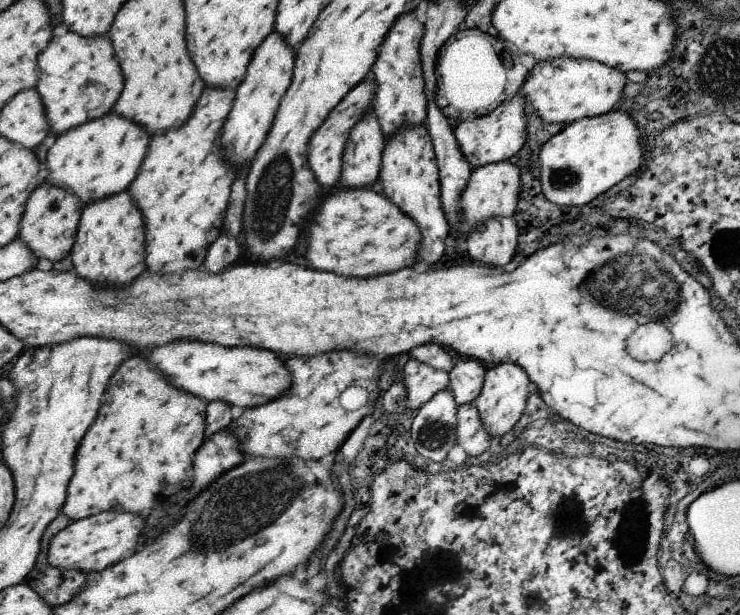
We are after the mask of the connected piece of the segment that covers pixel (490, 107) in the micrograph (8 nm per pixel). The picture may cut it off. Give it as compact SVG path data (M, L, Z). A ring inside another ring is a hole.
M459 28L449 40L439 50L437 62L435 62L435 96L433 102L441 108L443 116L449 120L449 124L461 124L461 122L471 122L481 116L491 114L495 108L499 108L503 102L513 100L517 92L525 84L525 66L519 62L519 56L513 54L515 48L507 44L505 40L485 34L481 30L463 30Z

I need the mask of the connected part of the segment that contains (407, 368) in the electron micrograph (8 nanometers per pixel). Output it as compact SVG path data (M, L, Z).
M413 358L403 366L403 384L407 390L407 408L423 408L437 392L449 386L449 374L435 370Z

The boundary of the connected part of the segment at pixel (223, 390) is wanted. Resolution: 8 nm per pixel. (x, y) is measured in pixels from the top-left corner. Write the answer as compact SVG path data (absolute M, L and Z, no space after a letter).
M173 342L161 348L153 348L149 364L161 368L169 376L171 384L183 386L185 390L205 396L205 400L223 400L231 406L253 408L267 404L269 400L289 390L289 372L283 362L269 350L259 348L221 348L217 344L203 342Z

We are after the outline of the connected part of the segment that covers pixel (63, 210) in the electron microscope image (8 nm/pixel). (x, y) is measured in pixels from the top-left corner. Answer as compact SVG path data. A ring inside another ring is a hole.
M49 182L41 184L41 188L37 188L37 192L33 192L29 204L25 204L21 236L17 240L23 240L37 258L47 258L51 262L57 262L57 260L69 256L69 252L75 244L75 238L77 238L77 228L81 222L83 206L85 206L83 200L75 192L53 186Z

